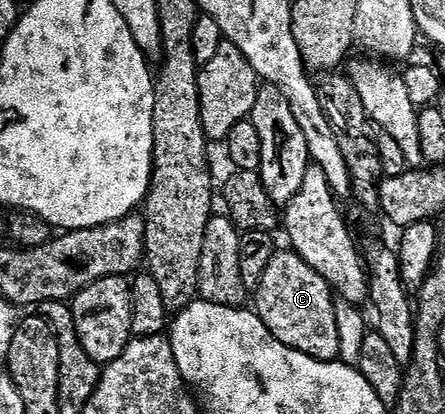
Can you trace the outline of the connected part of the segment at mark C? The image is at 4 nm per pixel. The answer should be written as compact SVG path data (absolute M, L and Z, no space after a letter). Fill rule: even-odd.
M278 250L254 292L254 311L262 323L286 346L315 360L340 360L338 342L337 297L326 278L314 270L298 253Z

